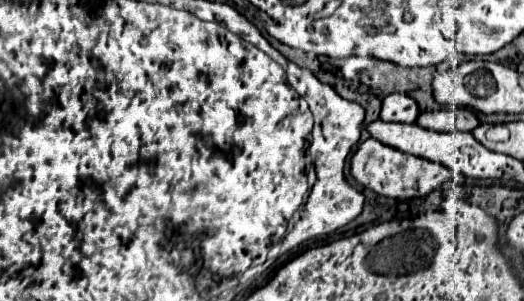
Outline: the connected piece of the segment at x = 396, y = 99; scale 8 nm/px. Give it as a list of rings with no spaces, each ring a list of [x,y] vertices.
[[[392,93],[382,101],[380,119],[388,123],[414,123],[420,115],[418,103],[404,93]]]

